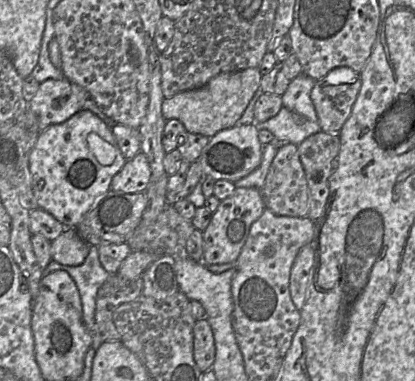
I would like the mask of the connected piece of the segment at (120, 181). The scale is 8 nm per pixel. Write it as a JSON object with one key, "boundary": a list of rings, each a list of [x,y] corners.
{"boundary":[[[138,152],[113,176],[111,190],[124,193],[145,192],[151,178],[151,170],[144,153]]]}

